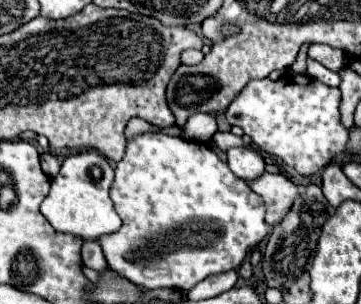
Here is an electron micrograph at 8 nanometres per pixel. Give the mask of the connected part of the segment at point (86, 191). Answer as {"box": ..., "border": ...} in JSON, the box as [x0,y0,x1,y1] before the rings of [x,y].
{"box":[41,150,121,240],"border":[[[95,150],[73,154],[65,158],[59,174],[51,180],[51,192],[41,204],[43,216],[59,232],[73,232],[83,240],[97,240],[101,234],[117,232],[121,218],[109,198],[113,184],[113,168],[105,156]]]}

